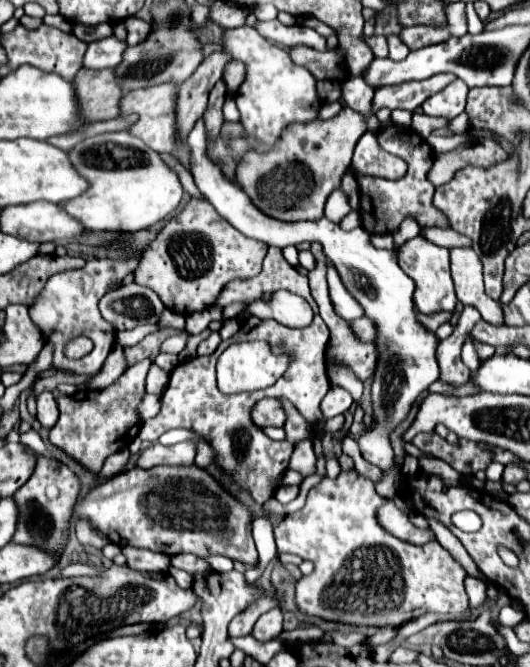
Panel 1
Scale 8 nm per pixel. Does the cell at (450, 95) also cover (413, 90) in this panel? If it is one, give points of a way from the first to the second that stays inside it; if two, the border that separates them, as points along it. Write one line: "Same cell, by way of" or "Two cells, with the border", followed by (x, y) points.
Two cells, with the border (421, 107), (428, 97), (435, 95), (457, 78)

